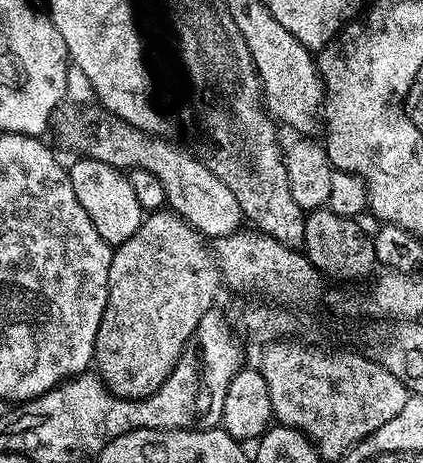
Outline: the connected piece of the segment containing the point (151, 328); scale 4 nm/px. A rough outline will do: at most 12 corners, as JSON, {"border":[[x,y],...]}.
{"border":[[171,209],[116,244],[93,346],[119,399],[169,379],[223,280]]}

